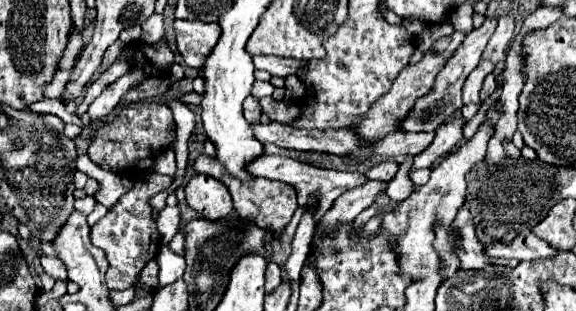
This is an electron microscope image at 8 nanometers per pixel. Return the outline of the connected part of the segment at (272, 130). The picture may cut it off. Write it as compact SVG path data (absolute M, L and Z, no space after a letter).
M269 122L269 124L255 124L253 136L261 144L277 144L289 150L301 152L329 152L329 154L347 154L353 148L359 148L357 134L353 130L297 130L289 124Z

